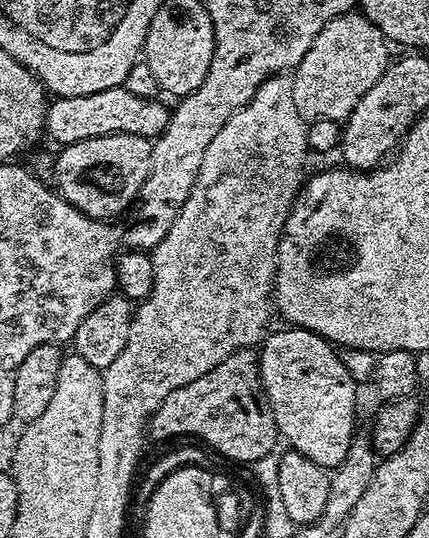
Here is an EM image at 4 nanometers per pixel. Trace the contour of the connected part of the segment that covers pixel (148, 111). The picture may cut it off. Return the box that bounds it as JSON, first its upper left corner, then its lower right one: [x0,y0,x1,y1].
[44,86,170,148]

